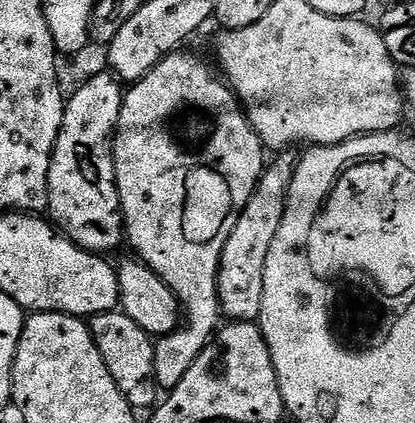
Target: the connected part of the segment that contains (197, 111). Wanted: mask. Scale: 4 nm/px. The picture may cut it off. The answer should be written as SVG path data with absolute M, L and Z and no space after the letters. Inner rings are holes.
M183 52L164 57L124 92L119 125L115 129L115 182L126 240L139 252L138 260L172 289L185 318L178 329L158 338L155 347L153 371L163 391L170 391L185 379L185 371L197 363L197 355L201 355L220 328L217 275L221 251L225 251L225 243L233 227L237 227L237 219L265 168L263 141L253 131L230 85L210 60L202 61L195 53Z

